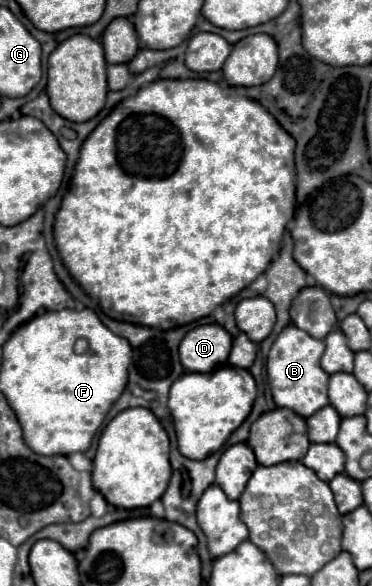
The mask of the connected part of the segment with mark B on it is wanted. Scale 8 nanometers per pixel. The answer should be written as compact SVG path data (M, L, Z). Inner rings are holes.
M288 325L276 337L266 363L268 383L272 389L272 397L278 407L288 407L302 417L310 417L324 405L328 405L328 373L320 367L320 357L324 353L324 341L310 337L306 331L298 329L296 325Z

